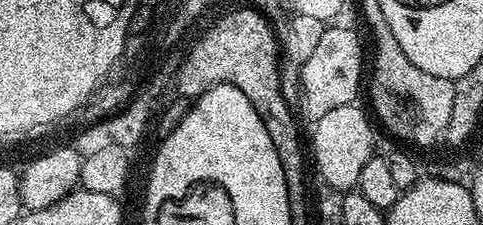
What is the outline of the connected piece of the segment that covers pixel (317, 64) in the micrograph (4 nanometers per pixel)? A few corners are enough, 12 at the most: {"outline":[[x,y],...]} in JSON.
{"outline":[[325,27],[299,65],[300,108],[314,122],[357,103],[366,48]]}

